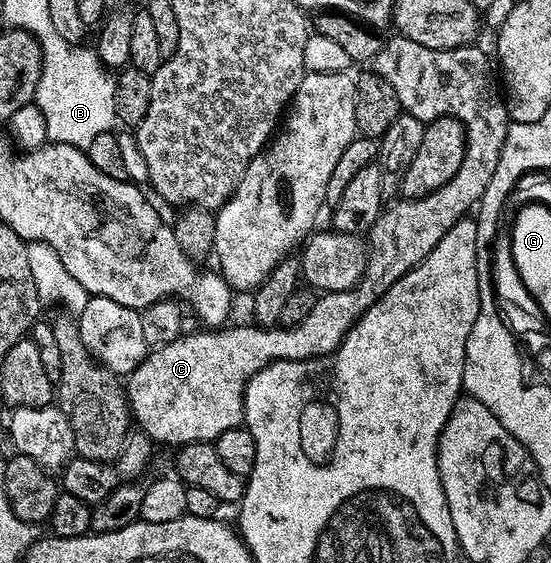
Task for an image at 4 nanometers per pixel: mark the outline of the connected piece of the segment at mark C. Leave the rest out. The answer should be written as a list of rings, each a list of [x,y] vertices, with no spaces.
[[[398,35],[392,37],[388,43],[386,40],[380,46],[378,54],[371,62],[372,70],[381,74],[393,87],[393,91],[397,93],[399,106],[406,114],[424,123],[441,117],[453,117],[463,122],[467,130],[467,146],[465,159],[461,159],[461,167],[457,167],[457,175],[453,175],[453,179],[449,179],[445,187],[437,187],[437,191],[419,197],[415,201],[399,199],[391,203],[396,205],[388,204],[380,213],[377,223],[373,223],[371,228],[367,266],[361,279],[345,291],[333,291],[316,296],[313,311],[309,311],[309,315],[305,315],[301,323],[288,329],[260,327],[254,323],[237,326],[236,341],[231,345],[231,357],[235,361],[223,361],[223,337],[219,331],[203,331],[207,333],[187,331],[182,337],[173,339],[173,343],[160,349],[150,350],[147,358],[126,378],[125,392],[134,424],[160,446],[182,447],[198,441],[213,443],[225,431],[240,428],[244,424],[243,393],[247,389],[249,379],[253,379],[257,371],[261,371],[273,361],[308,361],[333,352],[345,339],[347,332],[359,322],[361,315],[365,315],[365,311],[369,311],[369,307],[373,307],[373,303],[377,303],[377,299],[385,295],[385,291],[389,291],[393,283],[397,283],[397,279],[401,279],[410,269],[419,266],[427,258],[429,251],[433,251],[433,247],[437,247],[437,243],[441,243],[441,239],[445,239],[450,229],[460,219],[468,216],[485,195],[485,187],[489,187],[489,179],[493,179],[493,171],[497,171],[497,163],[501,159],[501,151],[511,124],[507,111],[508,104],[503,98],[494,68],[492,71],[486,53],[477,48],[477,45],[437,49],[414,43],[408,37]]]

